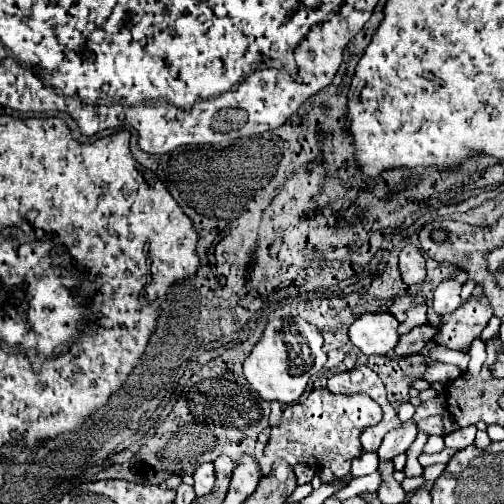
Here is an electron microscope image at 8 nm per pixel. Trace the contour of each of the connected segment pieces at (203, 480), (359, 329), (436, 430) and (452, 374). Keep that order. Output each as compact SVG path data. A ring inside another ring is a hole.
M201 464L197 466L197 470L193 472L193 488L197 496L205 496L205 492L211 492L213 488L213 480L215 480L215 472L211 464Z
M371 312L359 316L349 326L351 342L367 356L387 354L399 342L397 318L389 312Z
M429 416L429 418L421 420L417 426L421 432L427 432L427 434L439 434L439 436L445 434L443 432L443 416Z
M433 364L433 366L429 366L429 370L425 370L423 380L447 384L447 382L455 380L459 374L461 374L461 368L455 364Z

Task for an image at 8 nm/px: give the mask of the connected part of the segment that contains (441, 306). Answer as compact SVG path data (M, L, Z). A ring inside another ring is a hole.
M455 278L443 280L443 282L437 286L437 290L435 290L435 300L433 300L435 312L441 314L441 316L447 316L447 314L451 314L453 310L457 310L459 304L461 304L459 292L461 292L461 284L459 284Z

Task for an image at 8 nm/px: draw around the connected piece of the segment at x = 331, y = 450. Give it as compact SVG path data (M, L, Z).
M315 388L303 402L283 408L281 422L271 426L265 454L259 460L261 472L269 474L275 460L283 458L291 466L309 464L313 468L329 466L335 478L343 478L351 470L351 460L363 452L359 436L367 426L381 422L381 406L367 394L333 394L327 388Z

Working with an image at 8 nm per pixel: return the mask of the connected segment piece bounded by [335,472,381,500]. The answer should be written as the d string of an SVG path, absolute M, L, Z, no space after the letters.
M373 472L369 476L361 476L361 478L351 478L351 482L343 490L339 490L335 494L335 498L345 500L345 498L351 498L351 496L359 496L363 492L375 492L379 488L379 484L381 484L379 472Z

